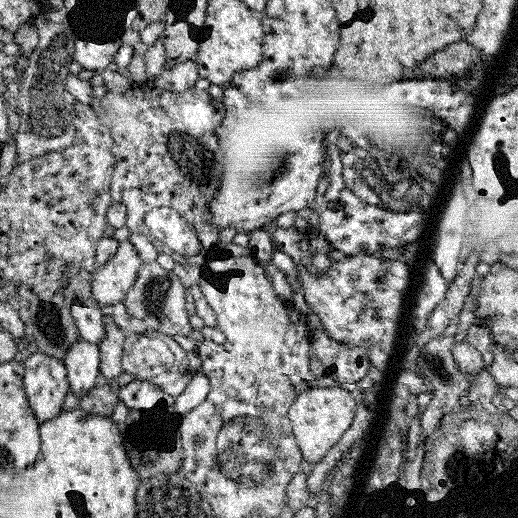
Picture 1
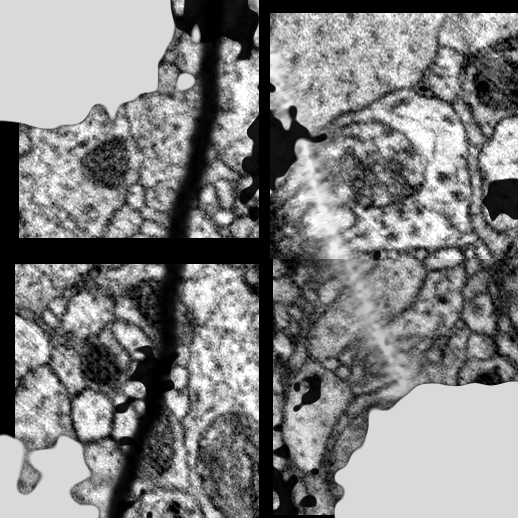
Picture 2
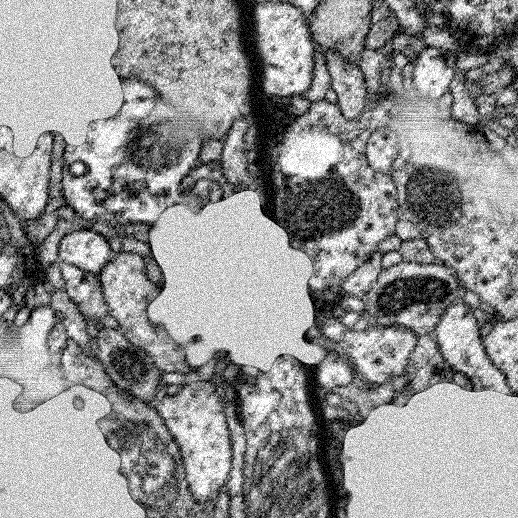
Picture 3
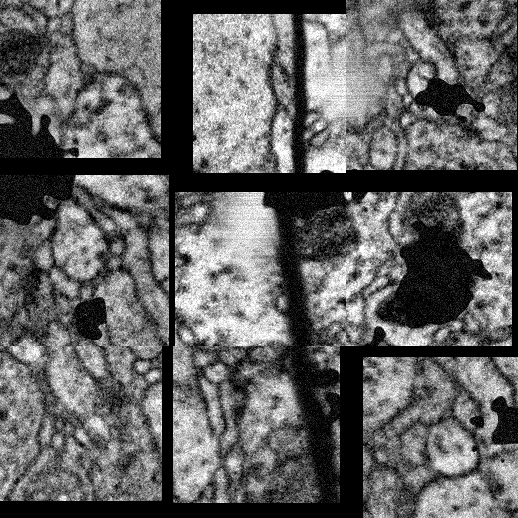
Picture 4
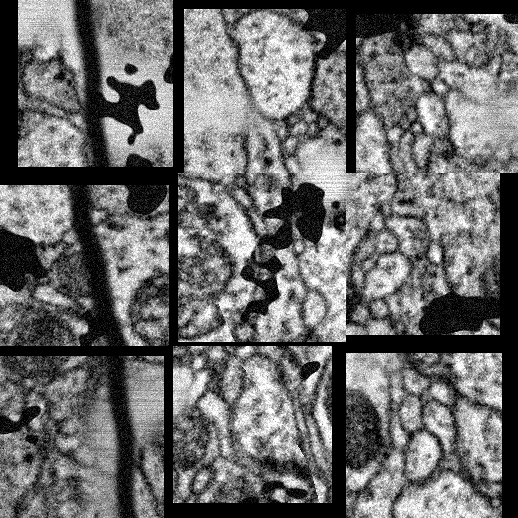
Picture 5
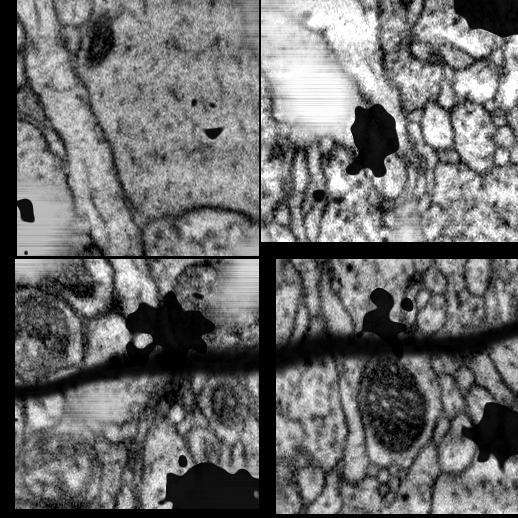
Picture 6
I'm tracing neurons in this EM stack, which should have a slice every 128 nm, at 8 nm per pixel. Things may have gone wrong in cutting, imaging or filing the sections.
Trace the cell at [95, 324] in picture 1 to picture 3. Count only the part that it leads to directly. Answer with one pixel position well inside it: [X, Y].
[380, 353]

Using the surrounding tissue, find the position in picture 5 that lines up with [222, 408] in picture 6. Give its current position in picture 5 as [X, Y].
[179, 446]

